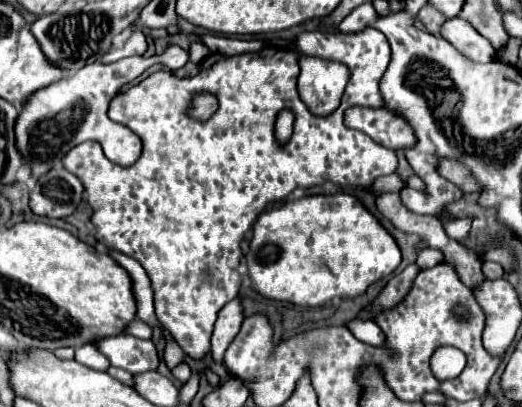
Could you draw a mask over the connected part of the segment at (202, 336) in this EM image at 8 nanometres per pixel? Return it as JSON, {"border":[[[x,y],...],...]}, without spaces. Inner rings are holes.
{"border":[[[374,27],[362,29],[358,33],[306,31],[298,35],[294,49],[264,47],[258,53],[232,57],[212,53],[202,59],[200,71],[194,77],[176,79],[168,75],[169,71],[160,70],[140,81],[136,87],[118,93],[110,101],[108,117],[114,123],[132,129],[142,141],[142,155],[134,165],[114,165],[102,153],[98,141],[84,141],[70,149],[62,159],[64,167],[72,171],[86,187],[96,239],[110,249],[134,257],[146,269],[152,281],[156,317],[190,357],[202,359],[210,355],[210,335],[216,315],[228,301],[236,297],[240,287],[240,275],[236,271],[242,257],[240,241],[262,213],[264,205],[284,199],[298,187],[308,189],[314,185],[324,185],[326,181],[350,187],[368,187],[376,177],[396,171],[398,157],[394,151],[380,147],[368,135],[344,125],[344,111],[352,105],[370,109],[380,109],[384,105],[384,99],[378,91],[378,81],[384,75],[388,61],[390,45],[386,37]],[[304,55],[338,61],[350,69],[350,79],[344,89],[342,103],[328,117],[312,115],[298,97],[298,59]],[[194,91],[210,91],[218,99],[218,111],[204,123],[186,115],[186,107]],[[284,109],[290,109],[296,121],[292,139],[280,147],[274,137],[274,123],[278,113]]]}

